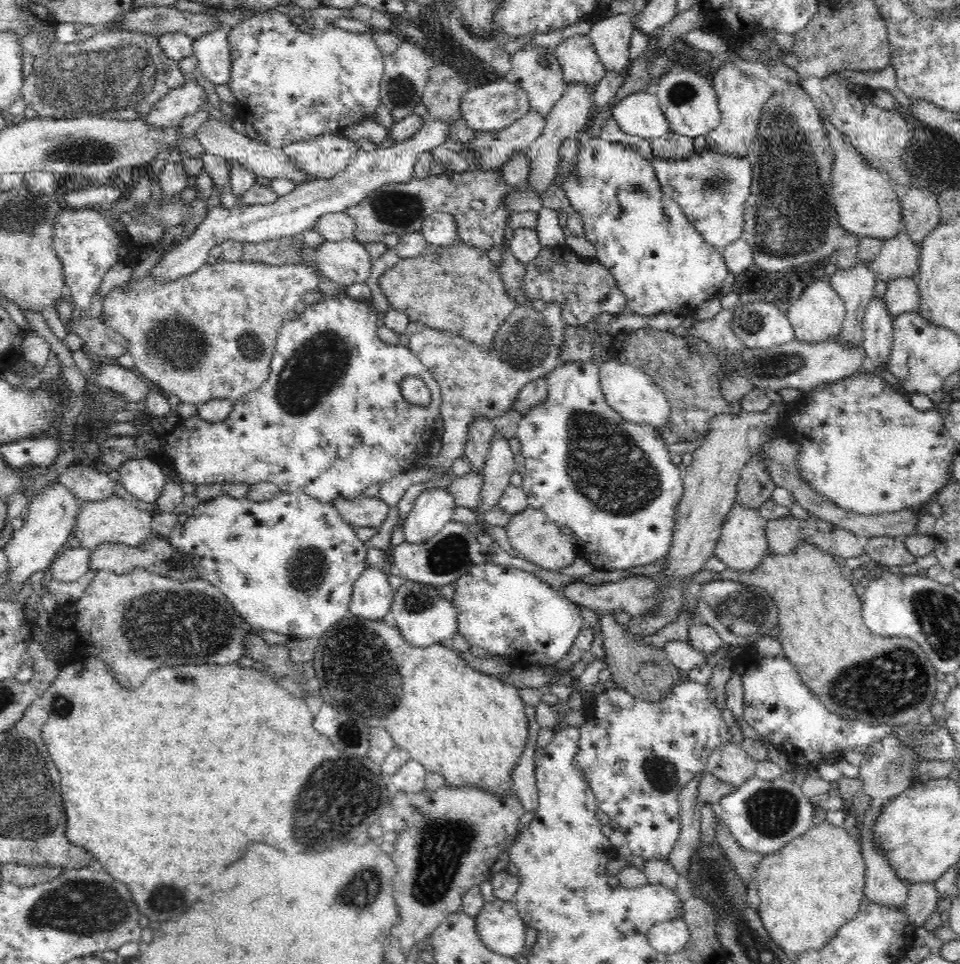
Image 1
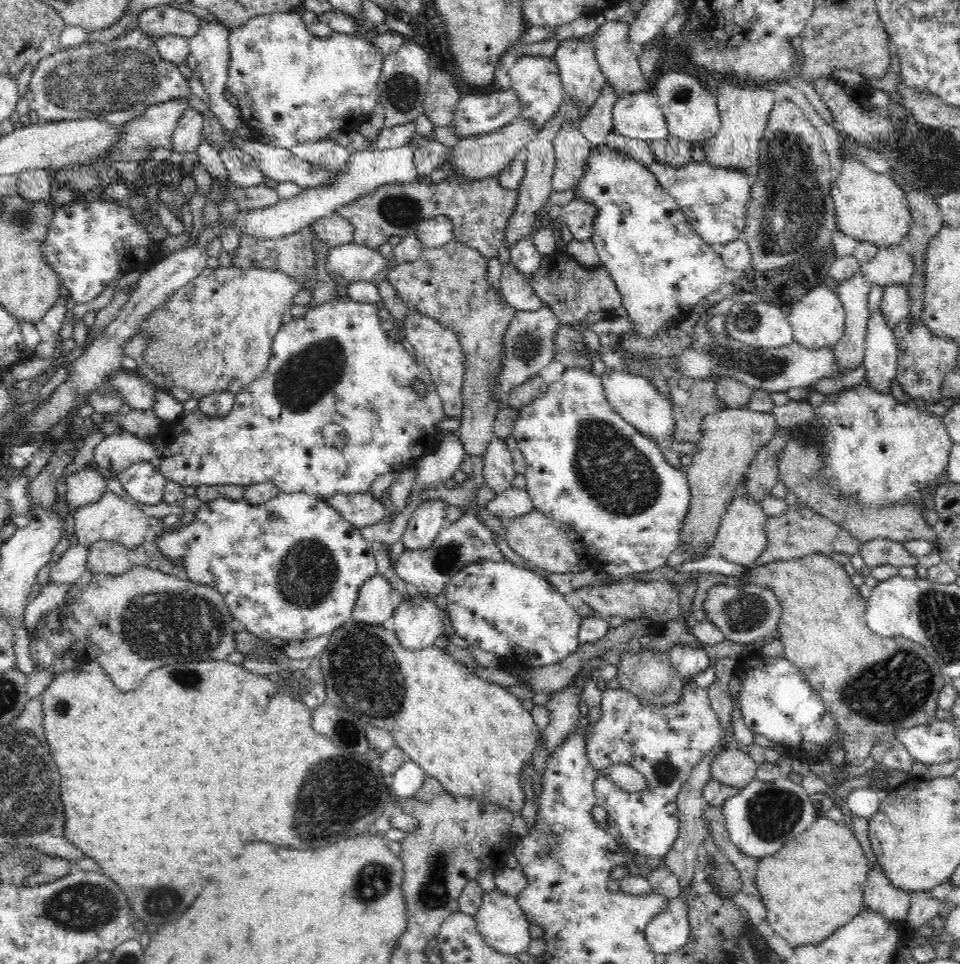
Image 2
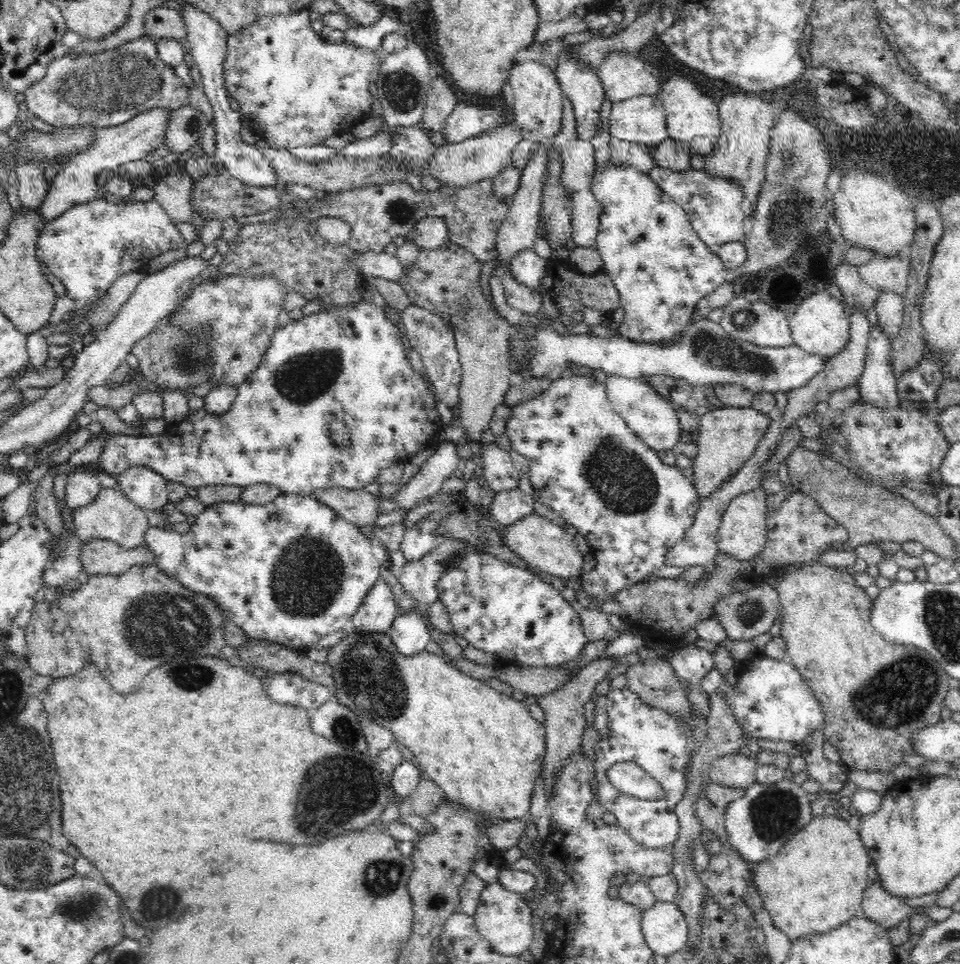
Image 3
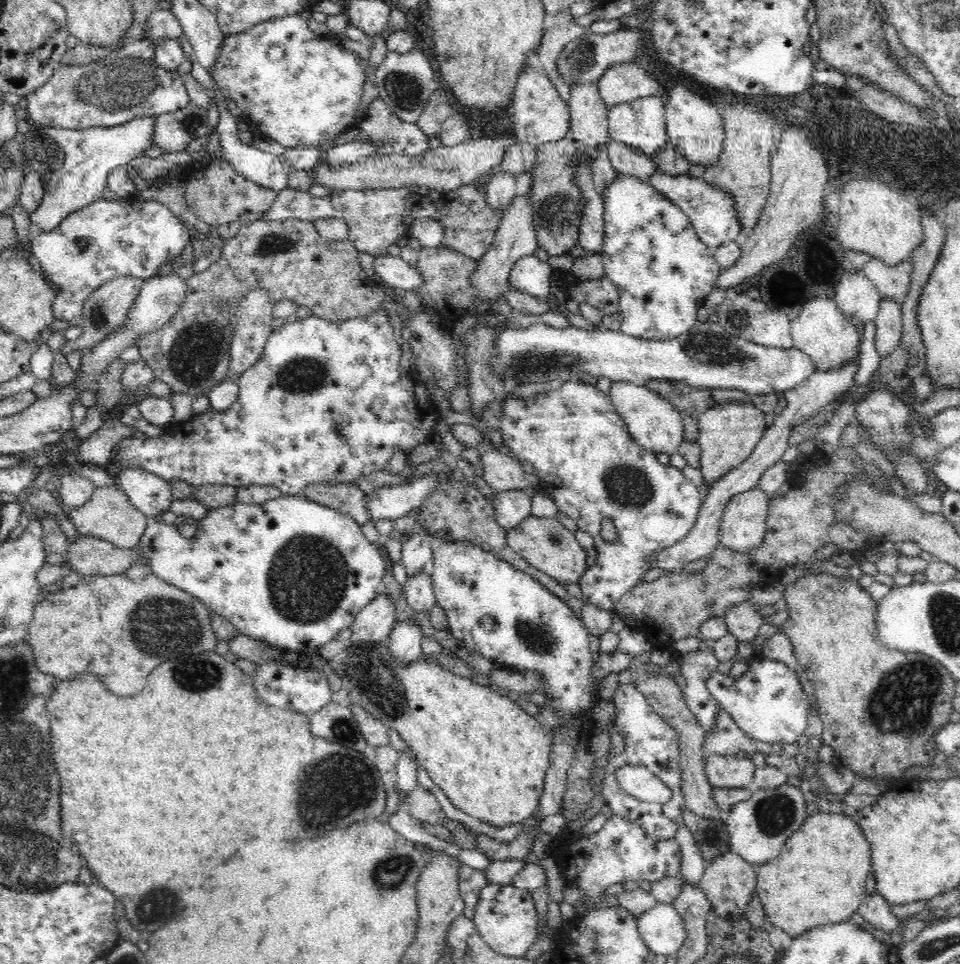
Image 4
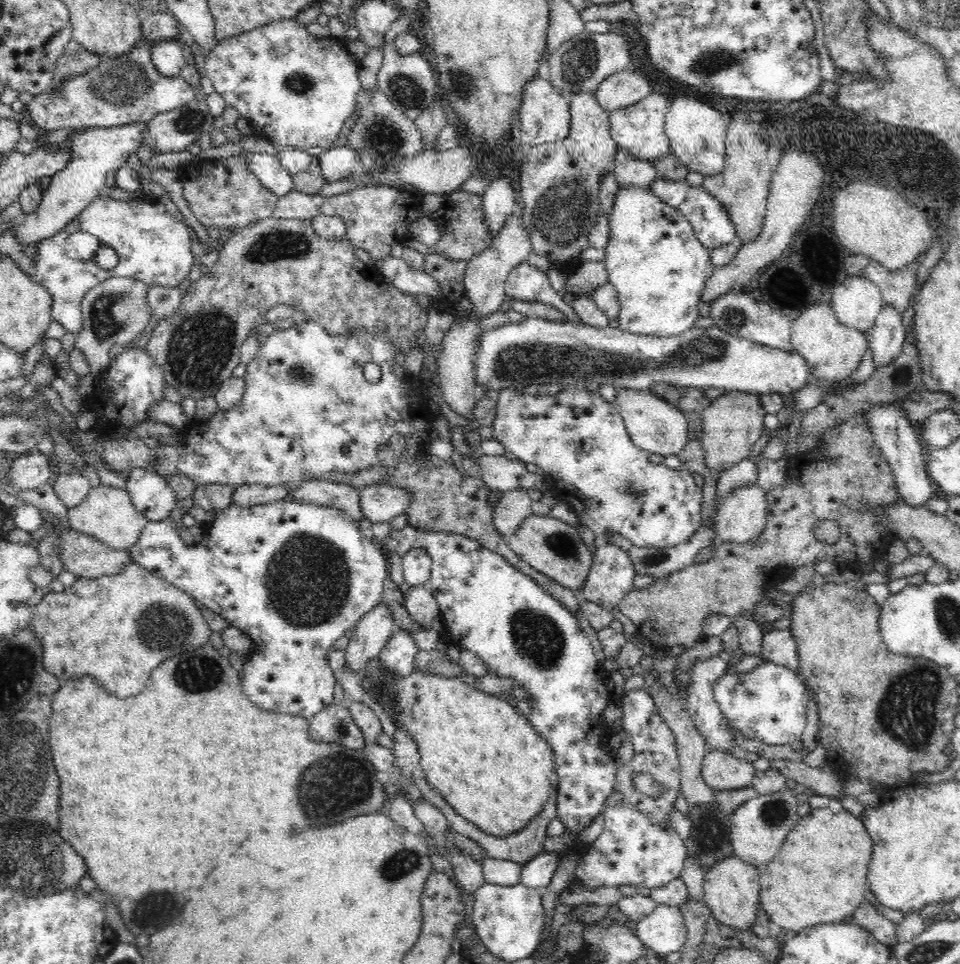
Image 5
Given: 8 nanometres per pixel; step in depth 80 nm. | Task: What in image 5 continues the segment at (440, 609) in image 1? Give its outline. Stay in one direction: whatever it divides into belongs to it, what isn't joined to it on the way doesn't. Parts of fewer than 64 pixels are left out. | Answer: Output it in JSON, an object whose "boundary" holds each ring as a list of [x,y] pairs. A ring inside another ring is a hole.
{"boundary":[[[395,625],[395,630],[384,645],[378,660],[394,677],[408,676],[415,667],[418,652],[418,645],[410,631]]]}

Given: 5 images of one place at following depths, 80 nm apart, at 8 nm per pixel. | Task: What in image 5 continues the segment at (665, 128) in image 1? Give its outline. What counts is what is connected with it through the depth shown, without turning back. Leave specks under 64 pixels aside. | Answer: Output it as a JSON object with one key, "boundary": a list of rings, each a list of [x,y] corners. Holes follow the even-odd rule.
{"boundary":[[[652,93],[634,104],[609,113],[610,132],[617,146],[636,158],[650,162],[667,155],[671,151],[671,144],[665,131],[665,116],[669,104],[662,94]]]}

